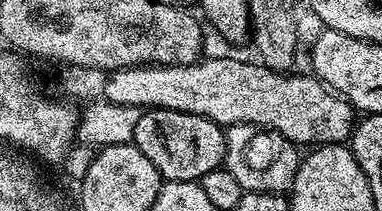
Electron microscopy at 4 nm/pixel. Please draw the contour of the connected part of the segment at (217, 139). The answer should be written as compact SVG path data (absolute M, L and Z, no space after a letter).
M164 107L147 109L140 114L133 142L169 183L202 181L205 173L217 169L224 162L227 153L227 138L220 124L204 115Z

